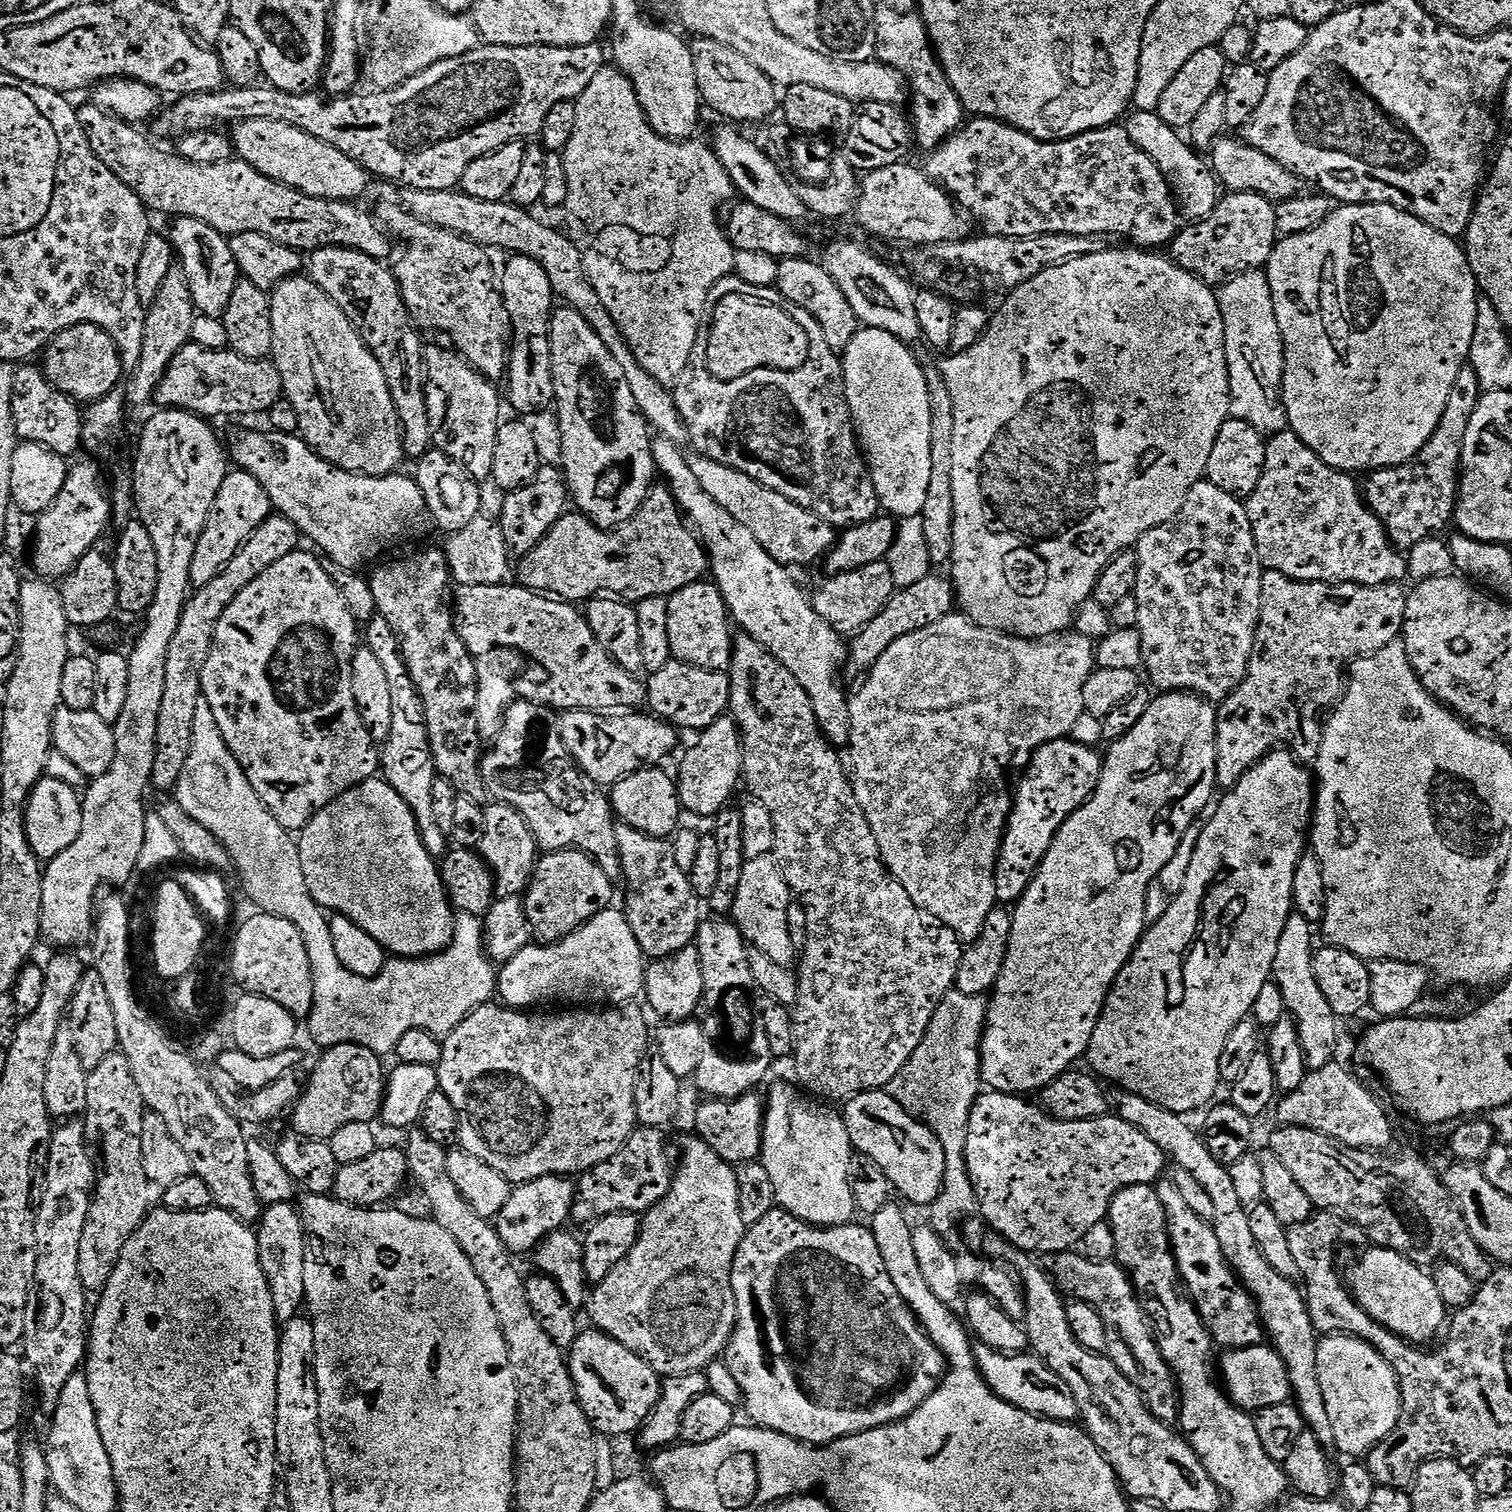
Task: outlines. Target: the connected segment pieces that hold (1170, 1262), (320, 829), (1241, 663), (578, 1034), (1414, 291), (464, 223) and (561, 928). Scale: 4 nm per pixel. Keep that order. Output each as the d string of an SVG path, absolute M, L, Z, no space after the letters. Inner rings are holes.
M1139 1184L1138 1186L1130 1186L1117 1192L1116 1197L1112 1199L1112 1206L1108 1210L1107 1219L1113 1232L1113 1238L1116 1240L1116 1249L1114 1251L1115 1263L1119 1264L1128 1274L1128 1279L1132 1281L1132 1286L1136 1290L1136 1295L1140 1297L1140 1303L1144 1305L1144 1311L1148 1313L1155 1331L1158 1333L1156 1341L1162 1350L1162 1358L1167 1362L1168 1368L1172 1372L1175 1383L1178 1385L1178 1401L1179 1401L1179 1417L1178 1428L1182 1433L1188 1444L1196 1451L1198 1458L1202 1462L1202 1466L1210 1474L1210 1478L1218 1487L1225 1497L1233 1496L1238 1503L1244 1504L1245 1509L1252 1510L1256 1504L1260 1504L1264 1510L1271 1509L1272 1504L1282 1499L1284 1491L1289 1491L1290 1485L1288 1482L1288 1474L1283 1467L1274 1458L1270 1458L1270 1454L1266 1454L1266 1450L1262 1446L1262 1438L1258 1438L1258 1430L1256 1429L1255 1419L1249 1413L1245 1412L1243 1408L1236 1407L1232 1403L1227 1391L1223 1387L1216 1385L1216 1380L1212 1377L1212 1348L1214 1349L1214 1341L1212 1336L1208 1333L1208 1328L1204 1324L1203 1318L1200 1316L1196 1305L1192 1303L1191 1299L1186 1298L1182 1291L1181 1281L1178 1279L1178 1269L1176 1266L1176 1256L1172 1253L1172 1239L1168 1237L1168 1215L1162 1206L1159 1193L1157 1189L1150 1184Z
M373 778L362 782L358 786L354 795L347 802L333 807L323 818L316 821L302 836L302 847L304 849L304 865L306 874L310 878L310 886L318 898L318 902L323 906L324 911L332 916L344 915L346 919L352 920L361 927L369 936L376 939L384 950L396 958L428 958L433 954L444 951L452 942L454 933L454 908L449 903L449 896L444 886L444 877L441 869L432 861L432 856L428 853L428 848L424 845L425 837L420 831L416 814L412 807L403 800L394 786L390 786L383 778Z
M1202 479L1186 494L1175 518L1142 534L1134 551L1138 558L1134 627L1142 642L1143 671L1148 671L1153 686L1161 693L1186 692L1223 702L1248 673L1262 606L1265 569L1260 567L1245 501Z
M496 1002L479 1004L455 1030L443 1037L444 1049L438 1065L439 1091L444 1092L446 1098L450 1098L450 1102L454 1102L460 1115L459 1147L471 1156L476 1156L482 1162L486 1162L486 1166L498 1170L498 1174L502 1174L513 1186L525 1184L543 1176L568 1178L573 1175L571 1172L583 1174L589 1168L598 1166L614 1154L618 1154L618 1150L622 1150L622 1146L638 1126L636 1103L634 1102L636 1071L640 1069L640 1059L650 1046L648 1024L644 1021L643 1014L632 1007L636 1006L612 1006L609 1007L609 1012L560 1012L557 1016L532 1016L536 1014L529 1014L524 1010L513 1010ZM484 1074L492 1074L492 1078L496 1078L496 1080L488 1080L488 1092L482 1088L486 1084L486 1080L480 1080L480 1076L484 1076Z
M1345 204L1333 207L1332 211L1328 213L1327 218L1318 227L1312 228L1306 234L1283 237L1277 243L1274 251L1272 251L1272 259L1268 261L1266 268L1270 273L1272 281L1274 314L1278 318L1278 326L1280 327L1282 342L1284 343L1282 407L1288 411L1288 423L1291 431L1296 432L1298 438L1302 438L1302 442L1306 442L1306 446L1310 446L1310 450L1314 450L1314 454L1318 454L1318 458L1322 458L1322 462L1326 462L1331 468L1336 468L1339 472L1349 474L1357 474L1356 472L1364 471L1364 473L1367 473L1369 470L1379 470L1382 468L1397 468L1398 465L1405 464L1407 460L1415 458L1422 450L1422 446L1426 446L1426 442L1434 434L1434 430L1442 418L1442 410L1446 410L1446 398L1450 398L1450 386L1454 386L1454 378L1458 378L1458 370L1462 370L1468 364L1468 355L1470 354L1470 346L1474 338L1474 326L1476 325L1476 301L1478 299L1476 279L1468 265L1467 251L1461 245L1459 248L1456 244L1459 243L1453 237L1434 230L1426 222L1422 222L1416 216L1410 215L1409 212L1402 211L1401 208L1395 208L1389 204Z
M463 190L432 192L432 204L444 204L442 212L446 212L448 208L448 214L442 214L440 218L444 222L448 220L448 224L443 229L445 233L462 236L465 240L473 240L489 250L505 248L508 254L529 256L534 262L538 262L546 270L546 276L550 278L553 293L559 299L561 296L564 299L561 301L565 305L575 308L577 312L584 315L590 322L594 334L598 334L598 338L606 342L606 350L610 350L618 366L628 368L628 364L636 361L630 346L624 340L624 335L618 330L614 318L610 318L610 310L602 306L594 286L588 281L588 275L584 273L584 259L571 236L563 231L555 232L550 225L535 220L528 213L531 211L527 207L504 200L470 198Z
M565 850L544 854L540 865L535 865L534 875L523 897L524 904L534 904L534 910L528 911L533 933L539 939L541 936L544 942L564 939L587 920L593 920L599 912L613 907L612 888L612 879L585 852Z

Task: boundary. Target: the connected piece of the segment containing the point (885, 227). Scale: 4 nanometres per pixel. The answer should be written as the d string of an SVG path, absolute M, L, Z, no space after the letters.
M912 162L885 164L873 169L865 178L864 185L861 188L859 185L858 199L854 204L855 218L860 219L861 226L870 235L912 244L908 246L927 246L961 239L961 213L952 197L928 177L927 171L920 169L919 172Z

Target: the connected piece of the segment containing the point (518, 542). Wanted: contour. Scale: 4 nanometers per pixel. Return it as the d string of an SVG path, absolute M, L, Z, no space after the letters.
M540 467L530 483L511 489L505 496L508 497L500 508L498 523L504 541L517 557L525 556L530 550L534 550L534 546L538 546L538 542L542 542L542 538L546 538L550 529L564 517L570 504L568 482L559 467Z

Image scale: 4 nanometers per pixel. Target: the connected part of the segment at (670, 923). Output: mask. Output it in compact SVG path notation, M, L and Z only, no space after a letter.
M620 822L616 826L616 841L620 851L622 878L624 882L628 882L626 915L630 930L649 961L666 958L675 953L672 944L680 944L680 936L688 932L688 916L696 916L697 910L702 908L701 897L693 890L690 876L683 872L681 866L678 866L677 859L672 860L675 850L671 839L648 836L634 826Z

